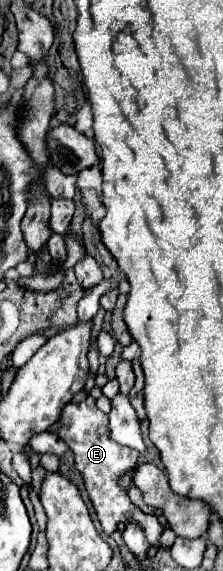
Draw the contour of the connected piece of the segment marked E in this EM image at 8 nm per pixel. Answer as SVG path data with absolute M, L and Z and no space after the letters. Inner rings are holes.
M88 396L84 402L80 404L68 404L62 410L62 418L60 418L60 428L56 432L56 436L60 440L64 440L68 444L68 448L74 454L74 466L76 470L82 474L86 492L92 500L92 506L98 514L100 526L107 535L112 535L118 528L118 524L126 524L126 522L134 522L142 528L144 536L148 538L150 544L156 544L158 536L162 534L162 526L158 522L158 518L154 514L144 514L138 506L134 506L126 494L126 490L120 488L118 480L124 472L134 470L138 466L138 452L116 444L110 438L110 430L108 430L108 416L96 408L96 402L92 396Z

